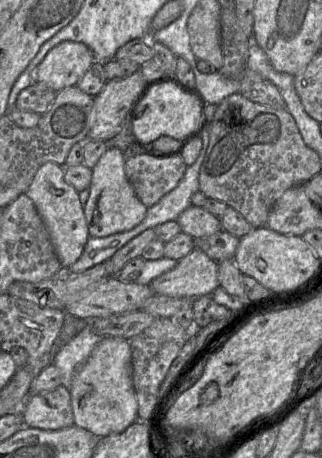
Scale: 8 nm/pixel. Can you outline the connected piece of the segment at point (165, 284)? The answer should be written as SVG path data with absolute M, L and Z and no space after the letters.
M194 248L172 270L155 278L149 286L155 295L195 299L211 295L220 286L218 263Z

